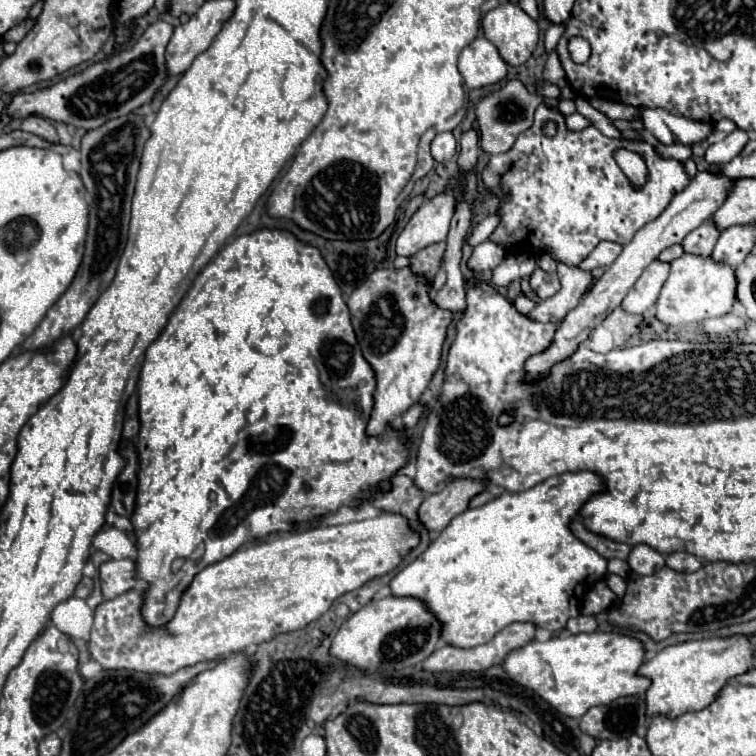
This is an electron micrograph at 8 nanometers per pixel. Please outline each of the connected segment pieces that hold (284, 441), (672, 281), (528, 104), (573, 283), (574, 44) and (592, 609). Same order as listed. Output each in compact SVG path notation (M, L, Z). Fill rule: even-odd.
M261 228L251 234L237 236L233 242L225 244L219 250L213 262L209 262L203 268L203 272L195 278L191 290L177 306L175 314L169 318L167 328L147 348L137 390L139 390L139 420L141 420L141 432L139 432L139 444L137 444L139 488L137 488L137 506L131 522L135 526L135 536L139 544L137 576L149 582L149 588L145 590L145 600L143 600L143 618L151 626L161 626L171 620L171 616L177 610L181 594L191 584L193 576L205 566L231 556L241 544L249 540L265 540L271 532L291 530L295 522L311 528L317 524L321 516L337 510L339 506L345 506L345 504L353 508L359 506L363 498L369 498L371 486L379 486L381 490L387 490L389 478L399 468L403 468L409 460L409 444L399 442L399 436L403 436L403 430L391 430L383 438L373 438L365 434L369 412L373 408L373 390L375 390L373 368L361 356L361 348L355 340L347 304L343 302L339 284L335 282L321 252L311 244L297 240L287 230ZM209 492L217 494L213 502L209 500ZM203 542L205 542L205 552L197 562L191 558L191 554ZM175 558L187 560L177 574L171 570L171 562Z
M683 254L681 258L671 262L671 272L669 278L665 280L661 294L655 302L657 312L655 316L665 324L665 326L681 326L681 324L691 324L691 322L701 322L705 318L715 318L723 316L733 310L735 306L735 270L717 264L711 258L703 256L693 256L693 254Z
M507 80L505 86L485 94L475 104L475 120L479 124L479 144L487 154L501 154L507 152L517 136L531 128L533 124L533 112L541 104L541 96L531 94L523 82L519 80Z
M557 264L557 274L559 274L559 280L561 280L561 290L555 296L543 300L529 314L529 318L539 320L539 322L559 322L559 320L563 320L567 316L567 312L571 312L579 304L583 294L593 284L593 274L589 270Z
M575 36L574 38L569 39L568 51L571 58L573 58L577 64L587 62L591 55L591 47L589 42L580 36Z
M601 580L601 582L597 582L597 584L591 588L591 592L587 594L587 598L585 598L585 602L583 602L583 608L581 608L581 614L585 614L585 616L595 616L595 614L607 610L607 608L613 604L615 598L617 598L617 596L615 596L615 594L609 590L609 586Z

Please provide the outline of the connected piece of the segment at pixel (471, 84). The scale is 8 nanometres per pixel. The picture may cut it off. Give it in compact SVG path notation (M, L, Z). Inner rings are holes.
M479 36L463 48L459 56L459 72L465 86L471 90L501 82L507 76L507 64L499 56L497 48L487 38Z

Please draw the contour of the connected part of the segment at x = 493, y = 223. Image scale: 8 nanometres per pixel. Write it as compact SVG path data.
M487 216L481 224L477 224L477 226L473 228L473 232L465 238L465 242L467 242L469 246L477 246L477 244L485 242L485 240L489 238L489 234L497 228L497 224L499 224L499 216Z

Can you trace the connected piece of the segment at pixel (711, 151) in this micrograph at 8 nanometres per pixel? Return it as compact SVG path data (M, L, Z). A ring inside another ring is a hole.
M737 128L729 136L725 136L721 142L711 144L705 152L705 160L709 164L727 164L731 162L731 158L735 158L735 154L739 154L739 150L743 150L747 140L749 140L747 132Z

